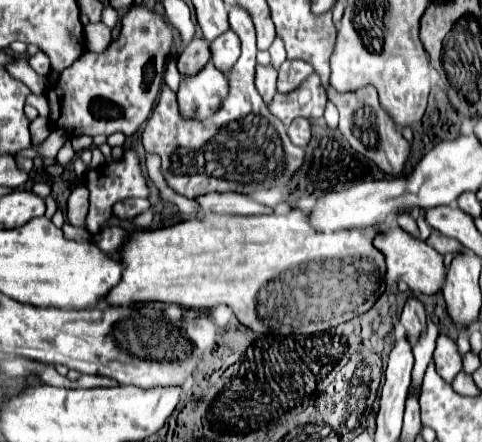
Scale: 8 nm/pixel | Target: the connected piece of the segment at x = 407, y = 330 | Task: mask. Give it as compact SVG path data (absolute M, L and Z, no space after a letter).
M408 299L400 323L404 327L404 337L414 345L420 339L420 335L426 331L426 311L422 303L416 299Z

